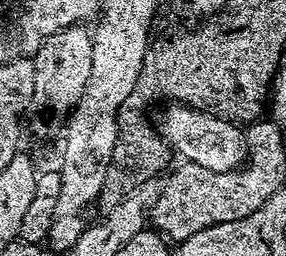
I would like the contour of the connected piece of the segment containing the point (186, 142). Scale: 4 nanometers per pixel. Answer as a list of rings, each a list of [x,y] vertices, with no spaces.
[[[169,104],[166,107],[165,115],[161,118],[161,126],[159,122],[159,134],[164,138],[170,151],[177,153],[178,150],[184,161],[199,164],[199,168],[207,168],[211,172],[231,172],[246,161],[247,147],[240,125],[202,110],[193,110],[190,106]]]

